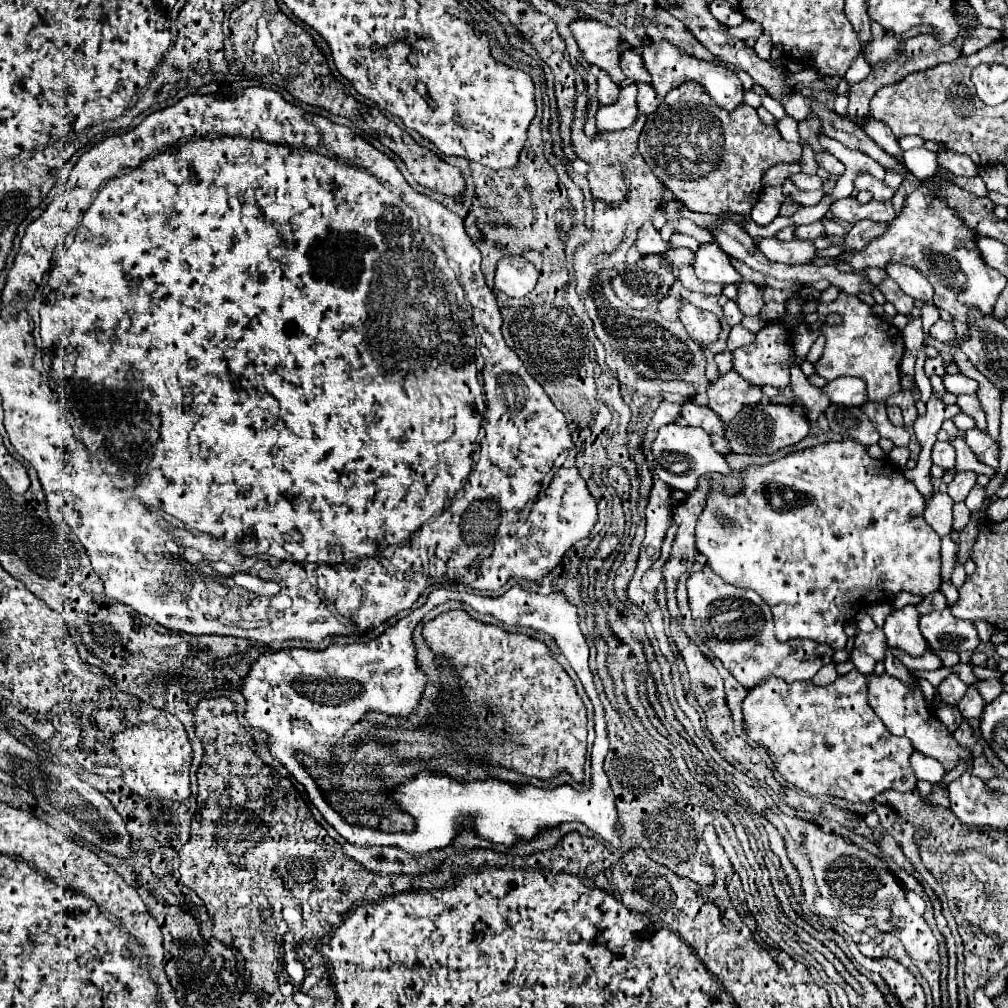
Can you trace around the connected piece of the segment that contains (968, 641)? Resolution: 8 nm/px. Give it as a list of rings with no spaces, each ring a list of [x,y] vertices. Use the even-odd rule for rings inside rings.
[[[949,608],[923,614],[919,630],[931,648],[949,648],[953,652],[963,652],[975,650],[981,642],[973,628],[973,622],[955,618]]]

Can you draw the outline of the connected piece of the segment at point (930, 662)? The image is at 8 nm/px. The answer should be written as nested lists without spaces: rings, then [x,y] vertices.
[[[889,648],[889,650],[909,670],[937,670],[937,668],[943,666],[941,660],[933,652],[929,652],[929,650],[925,654],[921,654],[921,656],[911,656],[907,652],[901,652],[899,648]]]

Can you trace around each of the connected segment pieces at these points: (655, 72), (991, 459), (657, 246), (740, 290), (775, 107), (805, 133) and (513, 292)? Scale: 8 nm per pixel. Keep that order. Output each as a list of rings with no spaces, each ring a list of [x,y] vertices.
[[[645,42],[641,56],[647,72],[651,74],[651,86],[655,88],[659,98],[663,98],[671,88],[681,86],[683,80],[693,80],[693,82],[699,82],[707,90],[707,94],[713,98],[713,102],[725,110],[733,110],[743,102],[743,86],[735,76],[735,72],[727,66],[715,66],[705,60],[695,60],[691,56],[685,56],[669,42]]]
[[[977,428],[973,430],[967,430],[965,432],[965,442],[967,446],[971,448],[971,452],[977,456],[979,462],[995,468],[999,466],[997,462],[997,456],[999,456],[999,444],[987,434],[987,432],[981,432]]]
[[[643,224],[643,226],[637,230],[635,248],[637,248],[641,254],[661,254],[661,252],[669,250],[669,242],[663,242],[657,230],[655,230],[655,232],[647,232],[647,234],[645,234],[645,228],[655,230],[655,228],[653,228],[653,224],[651,224],[651,226],[645,226],[645,224]]]
[[[741,282],[737,286],[737,298],[735,304],[739,306],[743,316],[757,316],[759,310],[763,308],[763,298],[761,298],[761,288],[749,282]]]
[[[761,96],[761,102],[763,102],[763,106],[775,116],[775,118],[785,118],[787,116],[787,112],[783,110],[783,106],[781,104],[777,104],[773,98],[769,98],[769,96]]]
[[[805,118],[805,120],[799,122],[799,136],[801,136],[803,140],[807,140],[815,152],[825,150],[825,148],[817,142],[817,136],[819,136],[819,134],[821,134],[821,126],[819,126],[819,120],[817,120],[817,118]]]
[[[503,256],[495,270],[495,288],[511,298],[521,298],[535,288],[539,272],[523,256]]]

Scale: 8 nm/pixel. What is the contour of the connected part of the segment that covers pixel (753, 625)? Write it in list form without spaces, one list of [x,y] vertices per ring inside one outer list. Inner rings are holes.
[[[709,566],[689,576],[687,594],[697,634],[703,636],[703,642],[715,658],[719,658],[745,688],[757,686],[767,676],[783,678],[787,684],[795,680],[811,680],[817,670],[831,660],[833,650],[827,644],[811,640],[775,640],[771,610],[763,598],[753,590],[735,588],[723,582],[723,578],[719,578]]]

